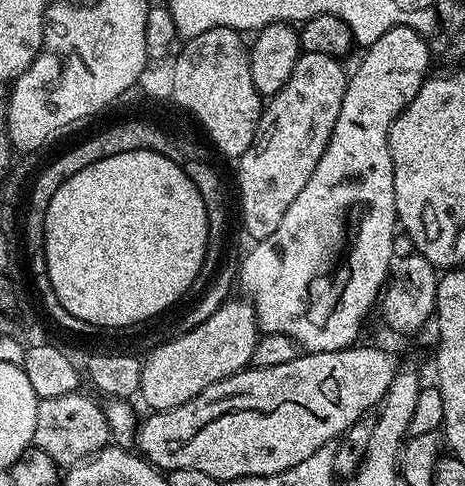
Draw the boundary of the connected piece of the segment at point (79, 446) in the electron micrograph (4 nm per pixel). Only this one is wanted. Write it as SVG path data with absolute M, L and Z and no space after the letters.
M83 392L39 399L34 445L55 461L56 466L76 466L77 463L92 458L98 450L105 449L111 441L111 429L104 407L98 406L93 399L86 398Z

